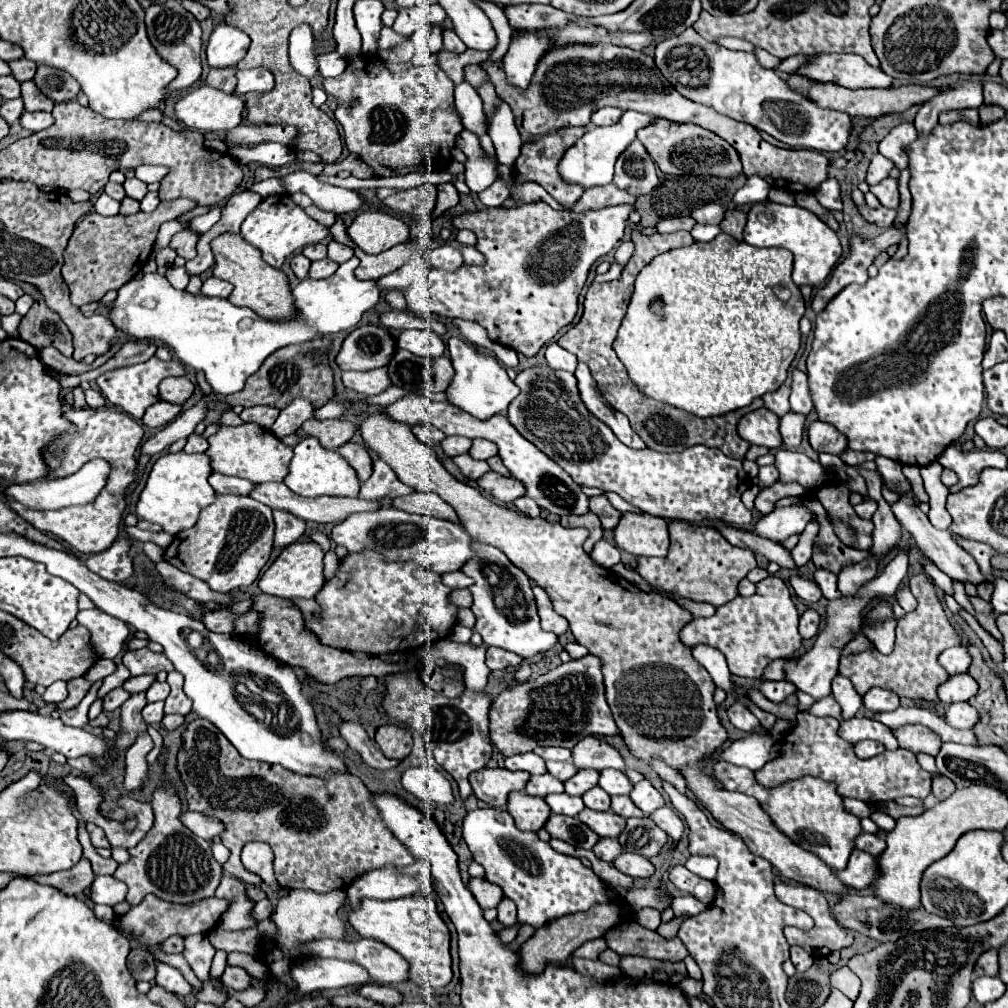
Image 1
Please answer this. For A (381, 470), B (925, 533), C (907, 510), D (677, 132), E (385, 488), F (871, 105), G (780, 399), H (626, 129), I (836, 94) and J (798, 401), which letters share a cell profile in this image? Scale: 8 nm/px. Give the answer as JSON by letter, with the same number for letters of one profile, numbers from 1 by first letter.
{"A":1,"B":2,"C":2,"D":3,"E":1,"F":4,"G":5,"H":6,"I":4,"J":7}

